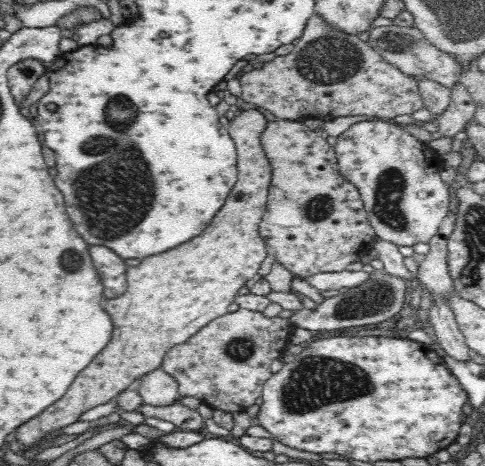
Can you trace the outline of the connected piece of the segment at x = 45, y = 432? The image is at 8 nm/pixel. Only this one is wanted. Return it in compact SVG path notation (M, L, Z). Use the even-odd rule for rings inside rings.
M256 108L244 110L231 120L227 130L237 149L238 179L228 195L226 205L212 219L208 229L200 233L196 239L190 239L188 243L164 251L160 255L146 257L140 261L138 267L127 266L126 292L115 299L104 300L103 309L108 311L114 323L107 347L104 347L104 350L96 355L96 359L92 359L92 363L72 381L72 387L56 405L48 407L44 413L36 415L36 419L30 419L30 423L24 423L16 429L16 439L23 448L33 447L36 443L52 438L56 430L75 423L84 411L100 403L113 401L120 391L135 386L140 375L161 368L166 353L171 351L172 347L186 342L192 335L208 326L208 323L228 314L228 307L235 303L239 290L245 287L246 281L255 277L269 253L266 242L259 234L259 223L267 208L267 195L272 177L271 165L261 144L261 135L269 123L266 116Z

